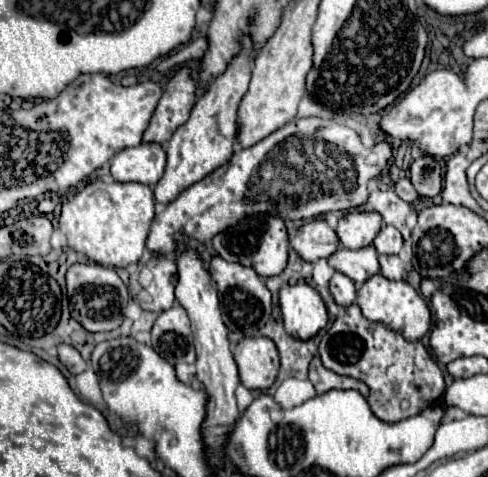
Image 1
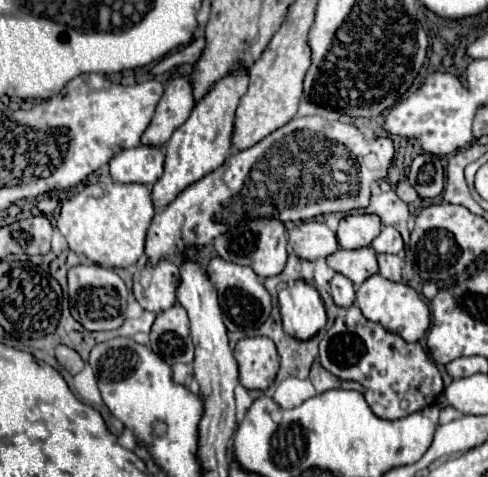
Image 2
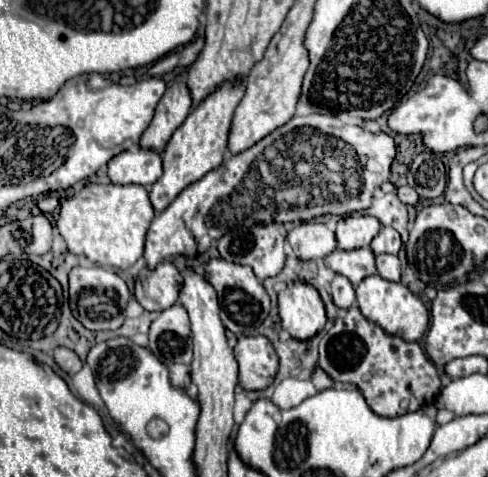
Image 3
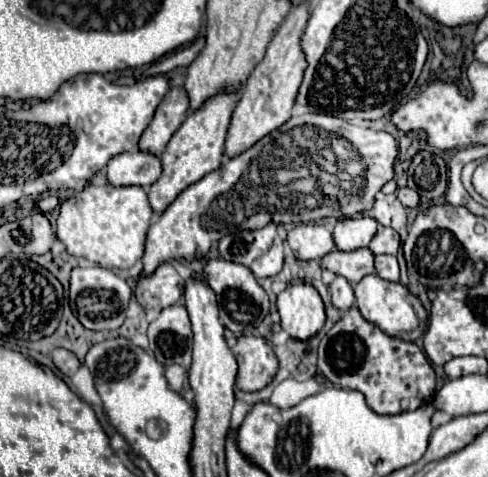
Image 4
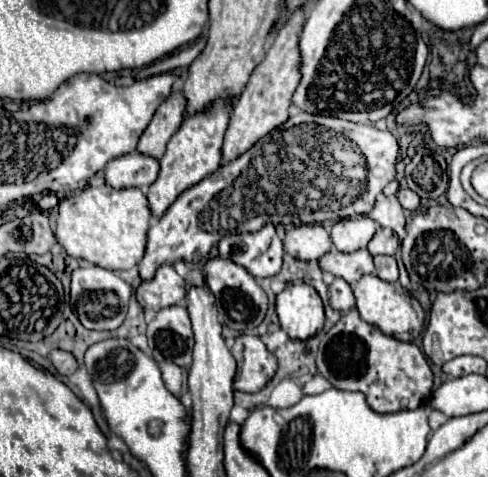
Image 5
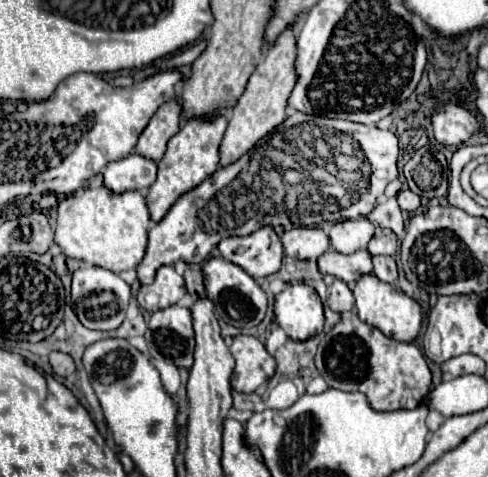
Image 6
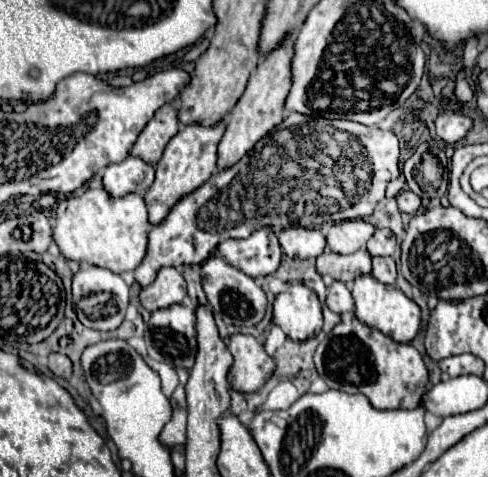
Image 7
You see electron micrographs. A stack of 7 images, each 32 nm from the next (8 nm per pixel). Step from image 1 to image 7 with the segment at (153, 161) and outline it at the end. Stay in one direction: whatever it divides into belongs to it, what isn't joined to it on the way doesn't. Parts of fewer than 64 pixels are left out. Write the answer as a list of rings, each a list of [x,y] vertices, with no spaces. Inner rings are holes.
[[[128,156],[120,164],[110,164],[102,176],[104,190],[114,198],[122,198],[130,192],[144,196],[152,182],[154,168],[136,156]]]

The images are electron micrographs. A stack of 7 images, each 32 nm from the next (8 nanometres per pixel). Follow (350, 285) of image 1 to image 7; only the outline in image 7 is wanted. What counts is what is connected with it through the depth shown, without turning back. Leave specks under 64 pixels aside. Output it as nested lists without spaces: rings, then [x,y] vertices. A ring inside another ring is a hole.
[[[334,282],[334,284],[328,288],[326,306],[328,306],[332,312],[336,312],[336,314],[344,314],[344,312],[354,310],[352,294],[350,294],[350,290],[346,288],[344,282]]]

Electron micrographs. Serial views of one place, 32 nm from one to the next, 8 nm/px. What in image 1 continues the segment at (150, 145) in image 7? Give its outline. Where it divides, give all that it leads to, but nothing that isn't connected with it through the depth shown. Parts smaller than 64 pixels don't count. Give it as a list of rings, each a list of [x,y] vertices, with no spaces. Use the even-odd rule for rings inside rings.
[[[186,68],[176,72],[164,88],[164,94],[154,110],[150,126],[142,136],[142,142],[156,142],[156,144],[168,142],[174,130],[188,120],[190,110],[196,102],[194,92],[196,92],[196,80],[190,76],[190,72]]]

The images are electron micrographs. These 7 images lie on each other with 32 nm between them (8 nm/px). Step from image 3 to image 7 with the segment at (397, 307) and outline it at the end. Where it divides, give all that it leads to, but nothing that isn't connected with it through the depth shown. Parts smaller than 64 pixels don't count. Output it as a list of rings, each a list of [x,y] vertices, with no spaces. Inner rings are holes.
[[[370,274],[358,276],[352,286],[352,298],[356,302],[356,316],[366,326],[380,330],[382,334],[390,336],[398,344],[408,344],[420,330],[420,308],[414,300],[406,298],[404,292],[396,286],[380,284]]]

